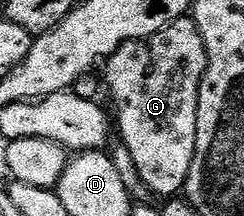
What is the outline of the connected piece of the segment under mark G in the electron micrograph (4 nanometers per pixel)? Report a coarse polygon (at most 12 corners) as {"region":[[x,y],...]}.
{"region":[[185,16],[106,59],[139,181],[179,195],[206,44]]}

